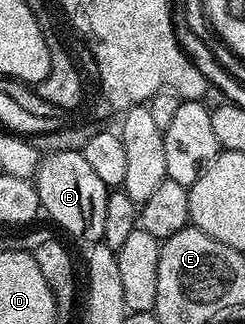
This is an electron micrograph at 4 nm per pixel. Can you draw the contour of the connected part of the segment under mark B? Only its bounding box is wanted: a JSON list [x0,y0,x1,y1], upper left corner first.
[35,151,110,241]

